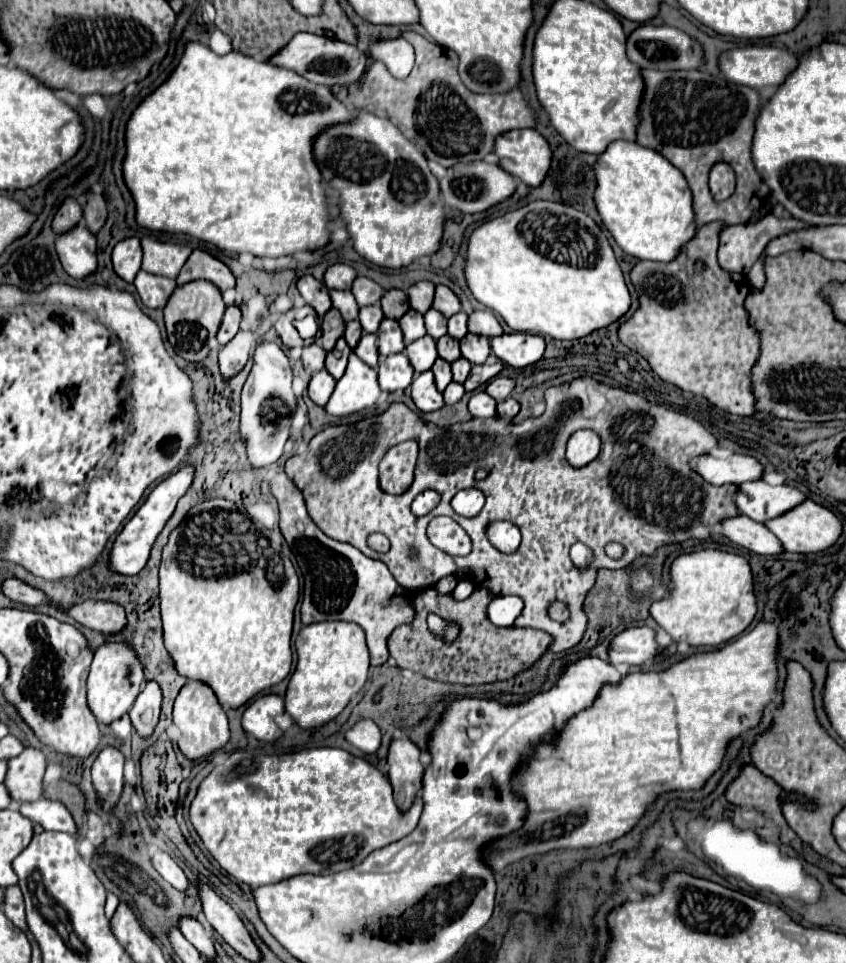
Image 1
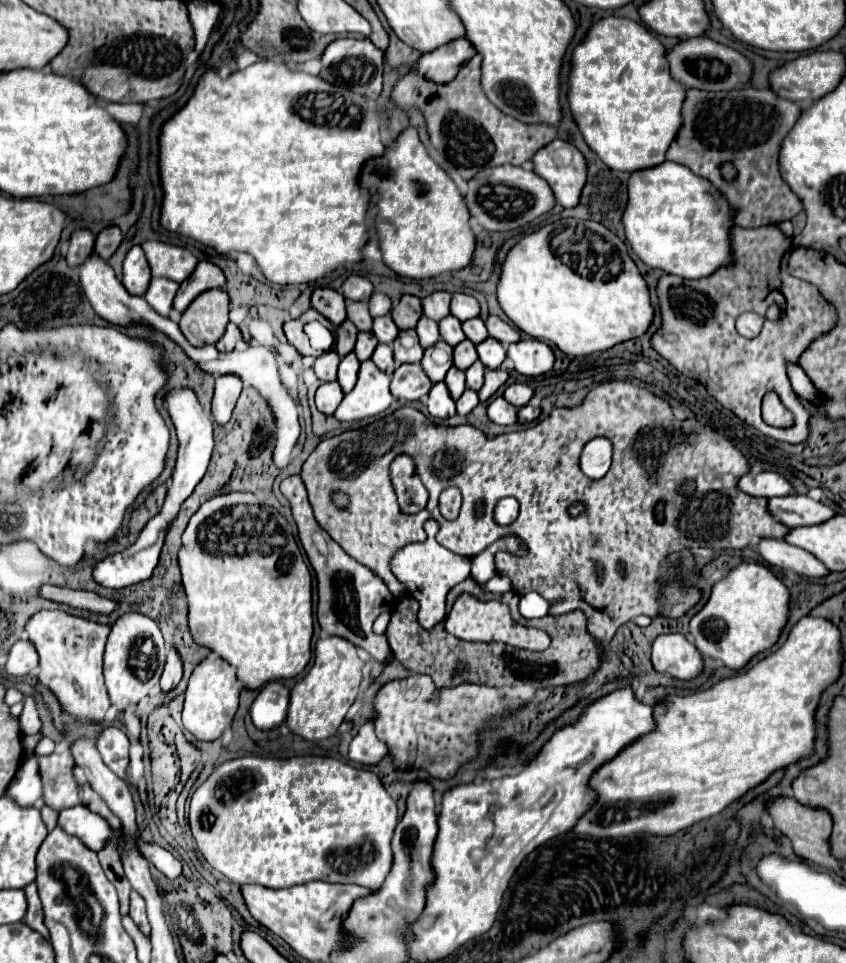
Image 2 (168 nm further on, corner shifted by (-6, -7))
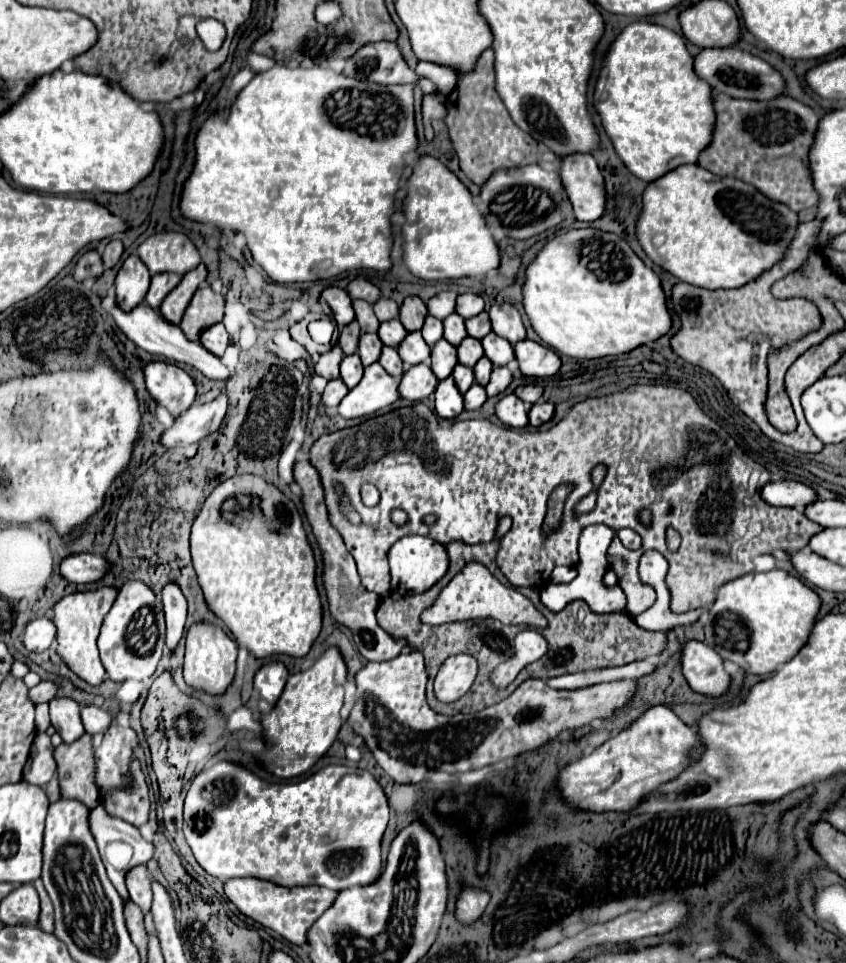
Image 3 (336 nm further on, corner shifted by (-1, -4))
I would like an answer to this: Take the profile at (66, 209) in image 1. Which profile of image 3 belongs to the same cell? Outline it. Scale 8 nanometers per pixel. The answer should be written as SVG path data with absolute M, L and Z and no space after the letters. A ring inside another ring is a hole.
M88 251L88 253L84 253L84 255L78 259L76 269L74 269L74 279L76 279L78 283L82 283L82 281L88 279L88 277L94 277L94 279L102 277L102 273L104 273L102 257L100 257L96 251Z

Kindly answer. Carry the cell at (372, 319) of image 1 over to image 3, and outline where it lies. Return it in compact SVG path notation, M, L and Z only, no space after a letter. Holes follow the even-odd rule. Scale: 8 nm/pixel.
M394 319L394 321L382 323L380 329L378 329L378 335L380 335L380 339L382 339L384 345L394 345L394 349L396 349L404 341L404 337L408 335L408 331L400 323L400 319Z

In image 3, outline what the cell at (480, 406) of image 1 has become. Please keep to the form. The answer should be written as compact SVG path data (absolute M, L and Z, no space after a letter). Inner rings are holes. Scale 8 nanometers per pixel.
M506 395L496 405L498 419L508 427L518 427L518 429L528 425L528 411L530 411L530 405L526 405L516 395Z

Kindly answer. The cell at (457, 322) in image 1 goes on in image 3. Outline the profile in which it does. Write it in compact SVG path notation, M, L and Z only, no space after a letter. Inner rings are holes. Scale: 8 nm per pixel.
M480 313L476 317L470 317L466 321L466 329L468 329L468 335L470 337L476 337L476 339L484 339L490 331L492 331L492 325L490 325L490 317L488 313Z

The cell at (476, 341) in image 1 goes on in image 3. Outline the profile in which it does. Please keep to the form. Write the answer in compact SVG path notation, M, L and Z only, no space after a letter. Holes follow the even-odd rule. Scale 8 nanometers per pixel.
M488 333L488 337L482 339L484 353L494 365L508 365L514 359L514 347L510 341L498 337L496 333Z

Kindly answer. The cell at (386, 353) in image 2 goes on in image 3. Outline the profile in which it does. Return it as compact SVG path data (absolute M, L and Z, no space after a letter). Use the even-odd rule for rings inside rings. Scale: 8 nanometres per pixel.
M384 347L384 349L382 349L382 357L380 357L378 363L380 363L392 377L396 377L396 379L400 379L400 377L404 375L402 359L400 359L398 351L392 349L392 347Z

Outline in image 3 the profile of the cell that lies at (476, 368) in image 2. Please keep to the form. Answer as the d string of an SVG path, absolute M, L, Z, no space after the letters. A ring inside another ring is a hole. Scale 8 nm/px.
M482 357L482 359L478 361L478 365L474 367L474 373L476 373L476 383L488 385L490 373L492 373L492 361L490 361L488 357Z

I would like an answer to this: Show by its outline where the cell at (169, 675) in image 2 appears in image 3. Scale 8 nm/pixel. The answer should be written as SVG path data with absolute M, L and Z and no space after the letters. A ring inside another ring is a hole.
M168 581L164 585L162 601L166 613L166 647L172 651L178 645L186 625L186 597L176 581Z

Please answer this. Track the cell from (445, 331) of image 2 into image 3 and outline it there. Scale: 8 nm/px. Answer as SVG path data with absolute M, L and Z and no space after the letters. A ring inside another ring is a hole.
M452 313L450 317L444 319L446 323L446 333L444 333L444 339L448 343L452 343L454 347L458 347L462 343L462 339L468 335L466 333L466 325L464 325L464 317L460 317L458 313Z

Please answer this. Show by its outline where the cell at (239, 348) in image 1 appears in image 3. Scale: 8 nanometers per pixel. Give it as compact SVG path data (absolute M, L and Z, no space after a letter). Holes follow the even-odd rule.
M224 393L210 403L192 405L186 413L182 413L180 417L174 419L172 427L168 427L162 433L160 445L166 449L172 449L178 443L186 443L186 445L196 443L202 437L214 433L214 429L218 429L224 413L226 413L226 395Z

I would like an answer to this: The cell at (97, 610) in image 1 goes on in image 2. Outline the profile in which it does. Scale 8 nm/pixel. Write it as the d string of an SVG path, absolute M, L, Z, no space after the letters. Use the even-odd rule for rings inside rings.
M47 584L47 586L41 586L37 594L45 600L67 604L67 606L77 608L77 610L87 610L91 614L109 616L119 608L119 604L115 600L101 598L95 592L87 592L87 590L69 590L69 588L59 588L59 586Z

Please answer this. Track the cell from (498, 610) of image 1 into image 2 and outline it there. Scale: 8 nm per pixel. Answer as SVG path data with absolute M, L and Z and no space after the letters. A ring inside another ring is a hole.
M531 592L527 596L521 596L519 600L519 614L523 618L541 618L547 614L547 602L537 594L537 592Z

